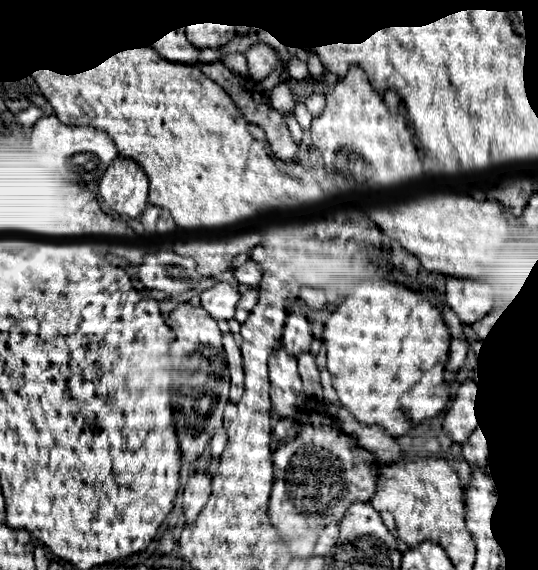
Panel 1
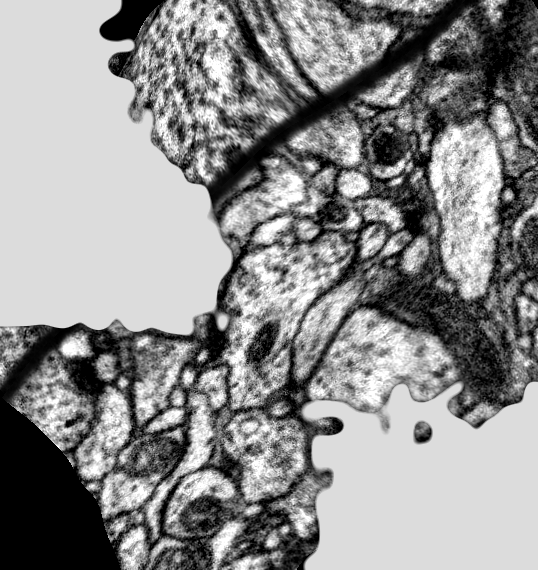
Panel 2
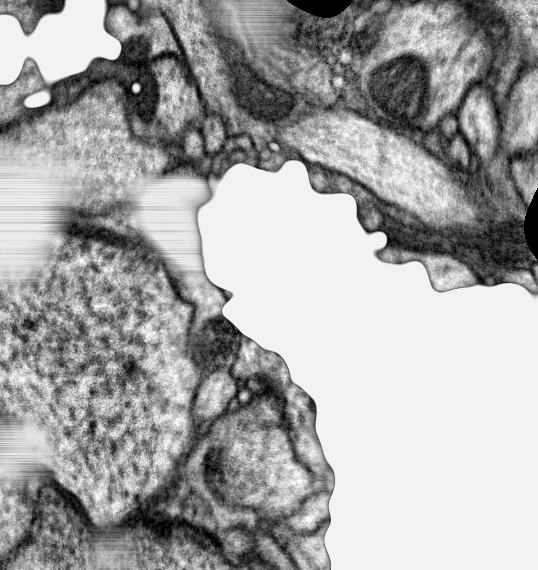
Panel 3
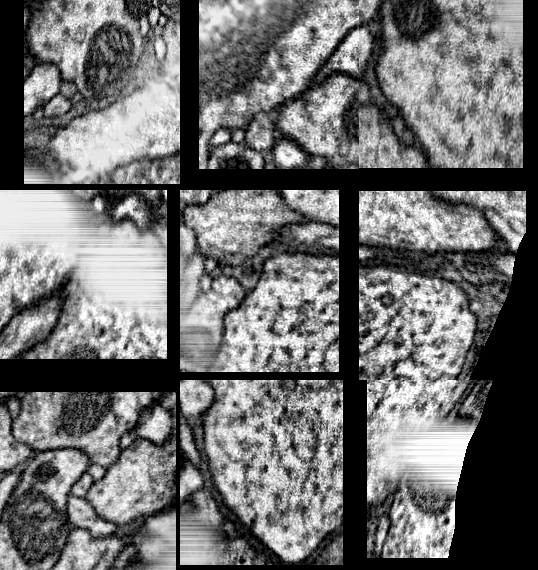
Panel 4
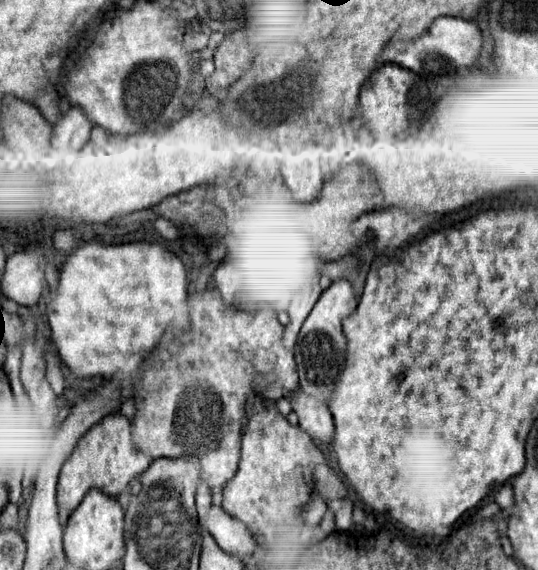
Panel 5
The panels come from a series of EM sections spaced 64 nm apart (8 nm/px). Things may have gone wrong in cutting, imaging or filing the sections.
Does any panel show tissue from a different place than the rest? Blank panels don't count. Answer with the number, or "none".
none

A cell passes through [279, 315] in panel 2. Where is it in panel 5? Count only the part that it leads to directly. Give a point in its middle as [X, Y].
[189, 393]

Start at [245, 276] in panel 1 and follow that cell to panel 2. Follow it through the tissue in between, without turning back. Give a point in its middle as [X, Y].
[353, 186]

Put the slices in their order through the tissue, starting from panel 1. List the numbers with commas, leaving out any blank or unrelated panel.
1, 5, 3, 4, 2

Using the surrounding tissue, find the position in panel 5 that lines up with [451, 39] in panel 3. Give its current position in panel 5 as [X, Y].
[96, 62]

